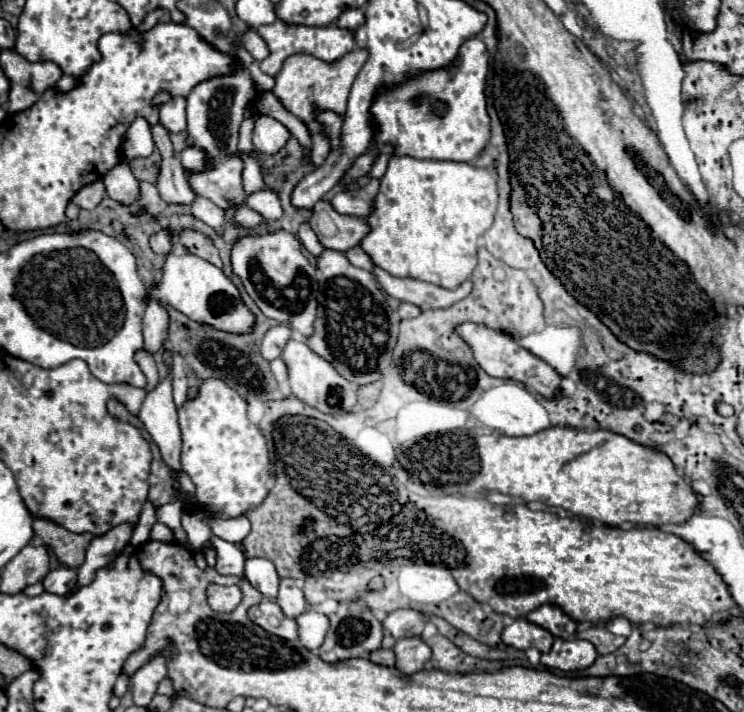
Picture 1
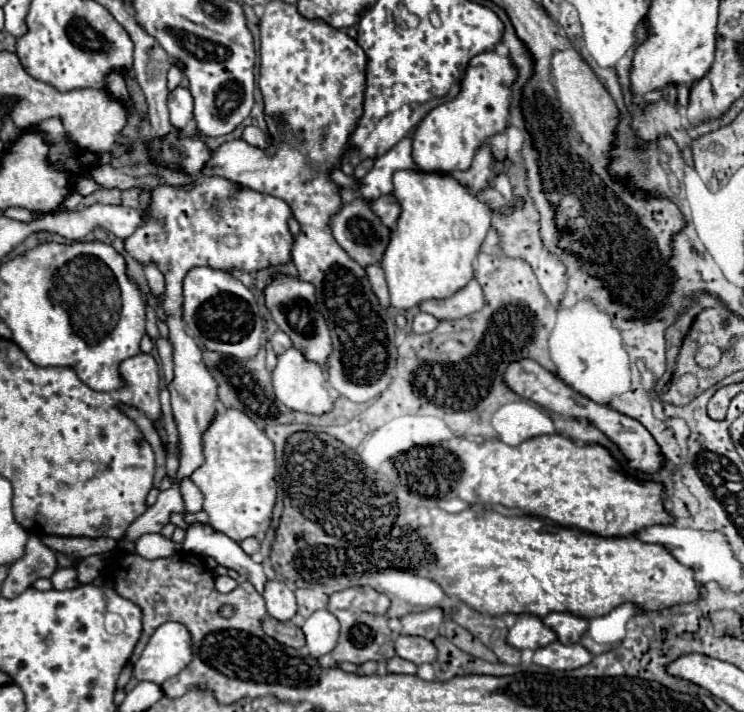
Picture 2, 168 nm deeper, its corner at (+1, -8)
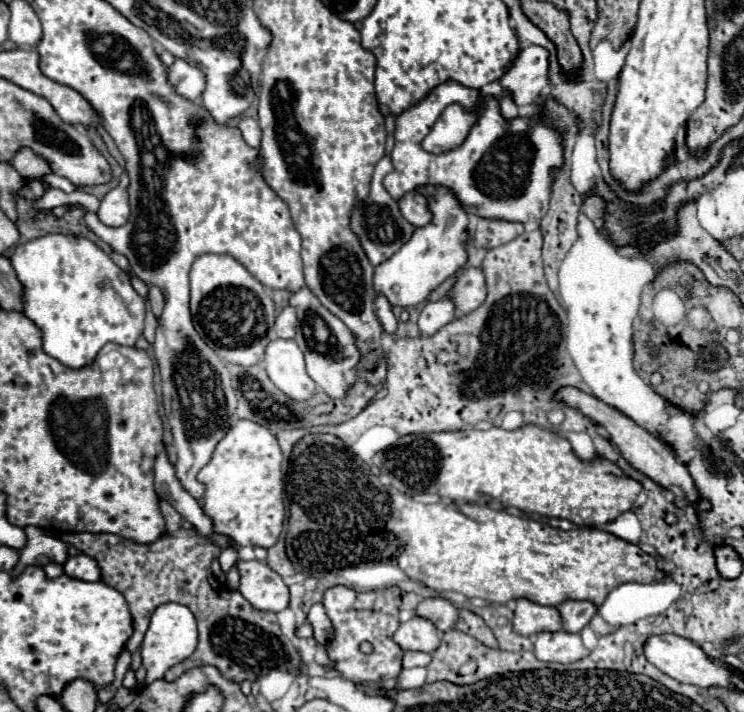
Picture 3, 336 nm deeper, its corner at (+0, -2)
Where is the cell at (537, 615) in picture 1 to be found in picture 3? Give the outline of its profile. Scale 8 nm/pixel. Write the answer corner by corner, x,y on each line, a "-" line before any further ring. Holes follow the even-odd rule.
567,600
567,602
559,604
557,610
559,610
561,620
563,620
563,630
571,632
571,634
577,634
589,624
593,614
597,612
597,606
593,602

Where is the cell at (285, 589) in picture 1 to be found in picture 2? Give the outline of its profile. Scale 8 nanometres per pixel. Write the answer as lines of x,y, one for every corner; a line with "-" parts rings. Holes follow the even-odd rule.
268,580
264,584
262,598
266,602
266,610
276,620
290,620
296,614
296,598
294,592
280,580

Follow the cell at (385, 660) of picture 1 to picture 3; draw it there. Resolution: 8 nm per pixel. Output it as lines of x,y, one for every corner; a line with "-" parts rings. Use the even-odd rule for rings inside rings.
405,652
403,654
403,668
413,668
413,666
427,666
431,662
431,656
425,652

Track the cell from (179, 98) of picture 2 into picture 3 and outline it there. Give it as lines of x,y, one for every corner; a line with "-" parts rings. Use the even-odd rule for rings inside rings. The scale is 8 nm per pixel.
175,58
173,66
167,72
169,84
175,88
175,92
189,102
199,102
201,92
205,88
205,76
197,66
187,64
181,58

